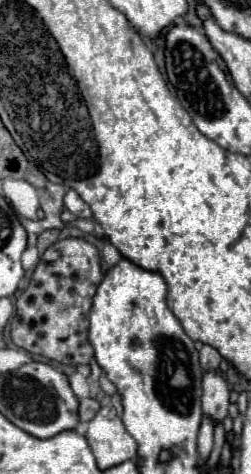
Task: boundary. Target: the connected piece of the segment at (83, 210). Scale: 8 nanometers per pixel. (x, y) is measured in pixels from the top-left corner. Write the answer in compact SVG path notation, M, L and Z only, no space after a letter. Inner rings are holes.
M68 191L66 193L66 197L64 197L64 205L66 205L66 209L70 209L76 217L82 217L82 219L90 219L92 217L92 211L90 211L90 207L80 199L80 195L76 193L76 191Z

